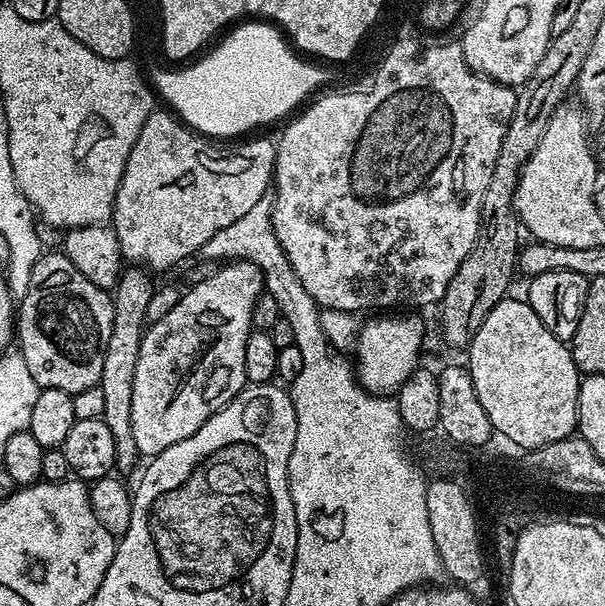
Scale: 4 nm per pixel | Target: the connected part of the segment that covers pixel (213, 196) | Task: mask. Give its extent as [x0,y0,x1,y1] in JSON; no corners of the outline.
[109,111,275,270]

